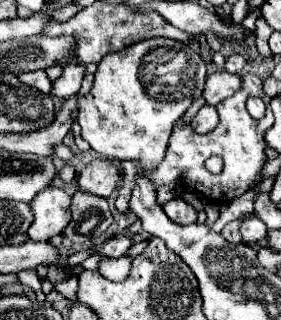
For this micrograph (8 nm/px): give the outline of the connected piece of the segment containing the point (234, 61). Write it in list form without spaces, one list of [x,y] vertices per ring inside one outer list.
[[[233,54],[233,56],[227,58],[225,70],[227,70],[227,72],[233,72],[233,74],[239,74],[239,72],[243,70],[243,66],[245,66],[245,58],[239,56],[239,54]]]

